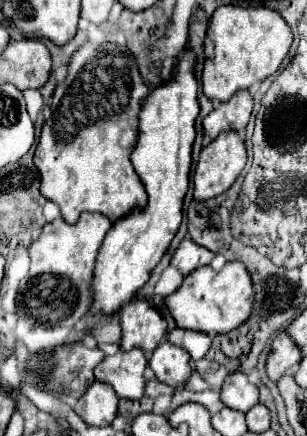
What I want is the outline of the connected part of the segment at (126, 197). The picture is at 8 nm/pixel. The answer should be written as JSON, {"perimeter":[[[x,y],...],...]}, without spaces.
{"perimeter":[[[86,42],[72,54],[68,76],[54,90],[52,118],[44,122],[34,154],[34,162],[42,178],[40,192],[44,198],[60,206],[62,218],[68,224],[74,224],[82,212],[100,212],[114,222],[126,216],[130,210],[146,206],[146,190],[134,172],[130,152],[138,138],[140,100],[148,96],[148,92],[150,90],[140,76],[136,58],[126,46],[114,42],[102,42],[100,46],[94,46],[92,42]]]}

